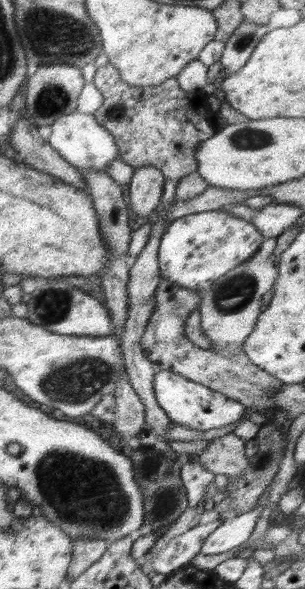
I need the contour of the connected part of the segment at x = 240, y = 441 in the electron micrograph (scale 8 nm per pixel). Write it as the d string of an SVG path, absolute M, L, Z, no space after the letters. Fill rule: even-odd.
M233 432L215 438L197 456L198 461L207 471L240 480L249 465L249 460L245 458L245 442L245 438Z

